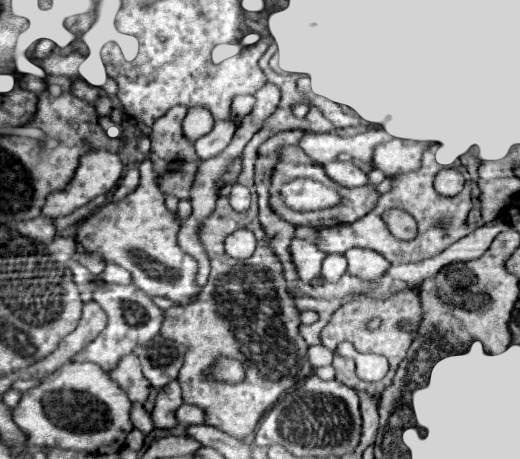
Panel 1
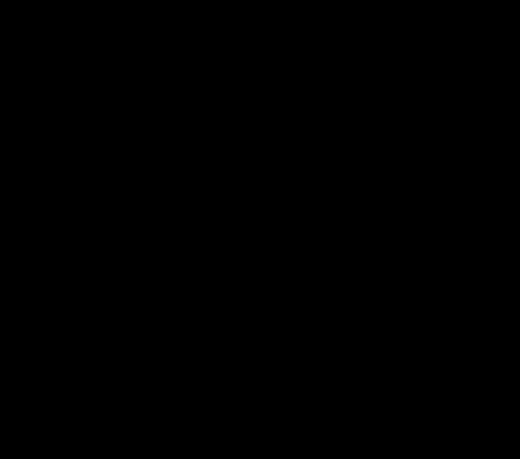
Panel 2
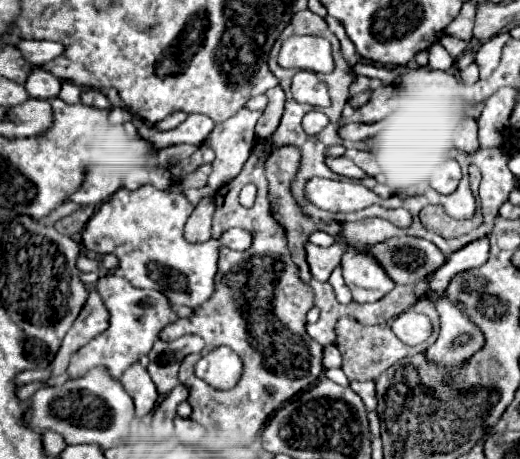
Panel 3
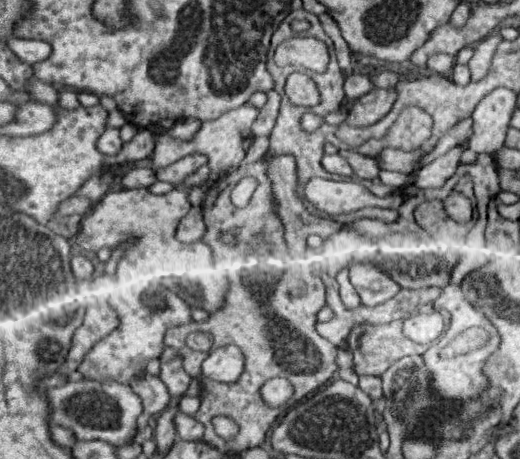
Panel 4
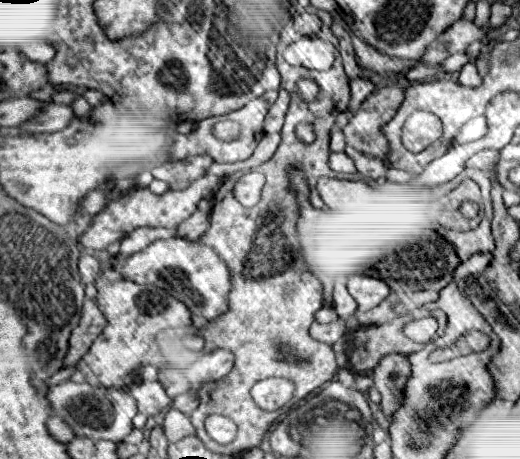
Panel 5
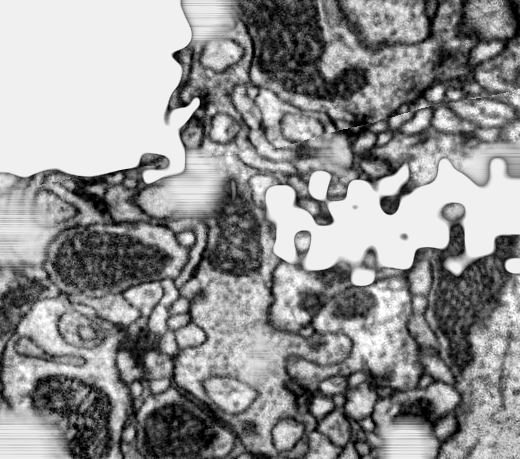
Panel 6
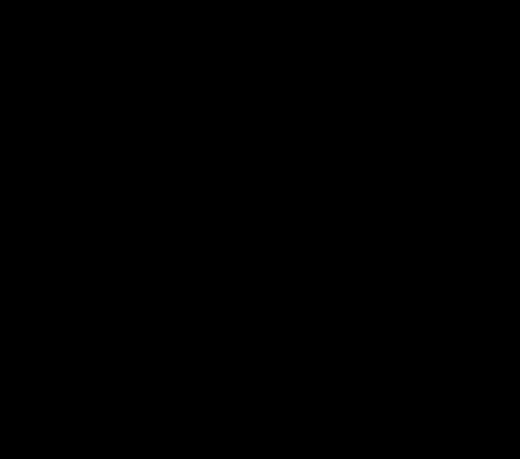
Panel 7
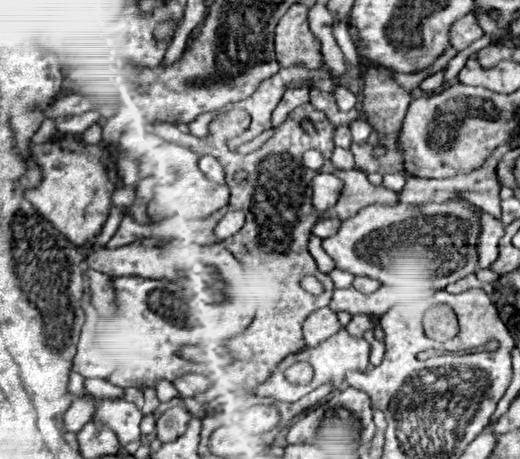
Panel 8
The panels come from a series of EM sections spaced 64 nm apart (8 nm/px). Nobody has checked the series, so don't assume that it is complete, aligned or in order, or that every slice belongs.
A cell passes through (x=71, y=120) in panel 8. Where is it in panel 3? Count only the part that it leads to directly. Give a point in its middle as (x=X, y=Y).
(x=34, y=118)

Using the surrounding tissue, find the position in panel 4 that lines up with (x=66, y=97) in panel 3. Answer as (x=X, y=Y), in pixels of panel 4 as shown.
(x=59, y=98)

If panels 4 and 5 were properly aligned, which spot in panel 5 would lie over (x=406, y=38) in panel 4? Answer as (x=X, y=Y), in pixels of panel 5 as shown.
(x=413, y=37)

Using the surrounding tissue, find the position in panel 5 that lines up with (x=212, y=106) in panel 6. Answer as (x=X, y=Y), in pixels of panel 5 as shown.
(x=316, y=109)

